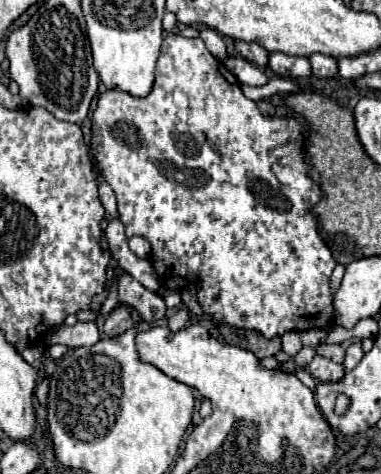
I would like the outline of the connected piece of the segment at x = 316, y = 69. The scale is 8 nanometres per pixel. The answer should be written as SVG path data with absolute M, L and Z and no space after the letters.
M321 53L311 55L309 63L311 63L311 69L313 69L313 75L319 77L319 79L329 79L329 77L337 75L337 63L329 55L321 55Z

